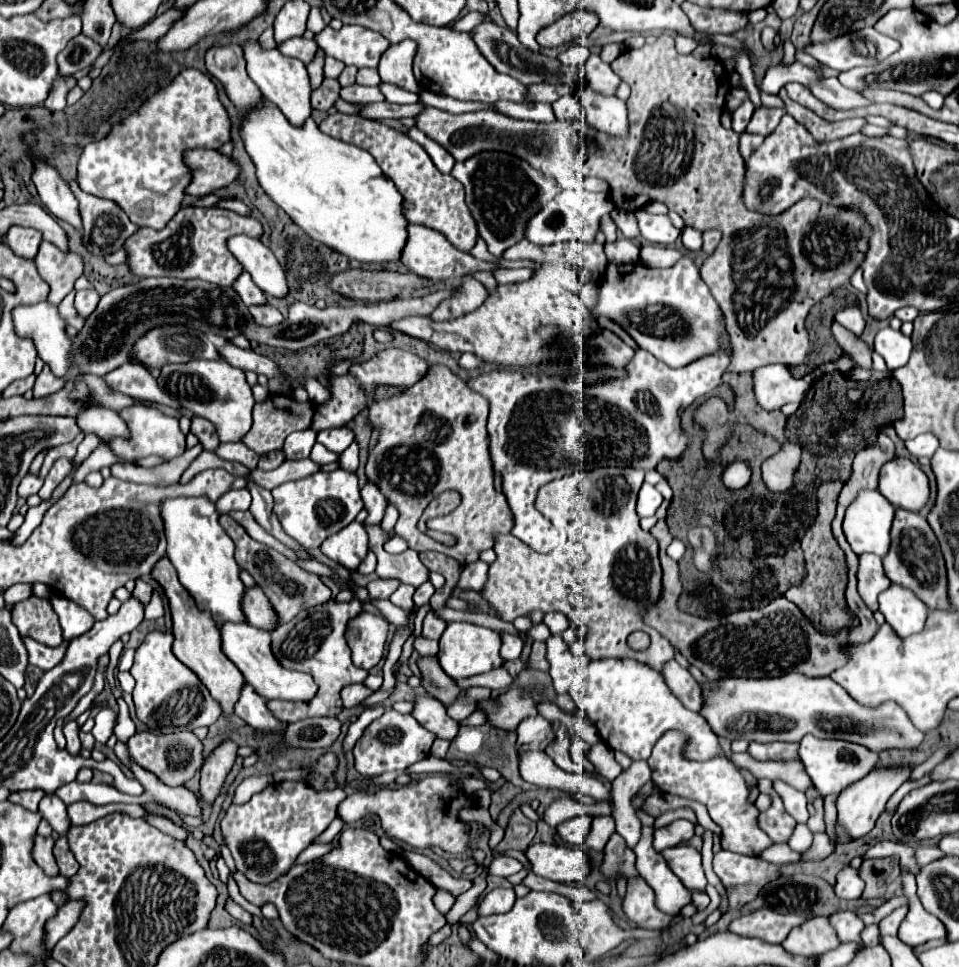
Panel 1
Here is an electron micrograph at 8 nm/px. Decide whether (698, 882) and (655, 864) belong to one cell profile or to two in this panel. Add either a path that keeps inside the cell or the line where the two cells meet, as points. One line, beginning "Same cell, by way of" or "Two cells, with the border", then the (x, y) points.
Two cells, with the border (660, 852), (665, 858), (667, 865), (671, 868), (671, 871), (692, 892)

